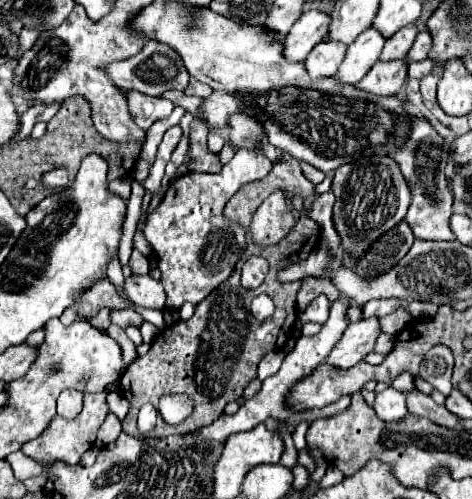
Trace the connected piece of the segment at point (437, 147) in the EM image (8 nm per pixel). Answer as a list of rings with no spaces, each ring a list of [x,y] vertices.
[[[413,118],[413,130],[409,140],[397,152],[391,152],[391,158],[399,164],[411,192],[409,212],[405,216],[415,238],[421,240],[455,240],[453,230],[449,228],[449,218],[453,214],[453,194],[449,178],[445,176],[445,166],[449,162],[449,152],[445,152],[445,140],[431,128],[425,118]]]

